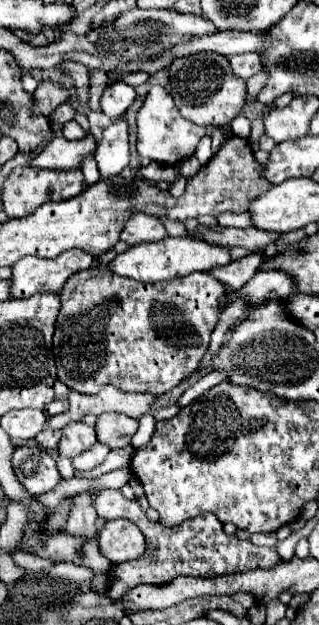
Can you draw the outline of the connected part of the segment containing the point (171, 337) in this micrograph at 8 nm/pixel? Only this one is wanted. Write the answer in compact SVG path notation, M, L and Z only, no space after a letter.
M96 264L74 274L62 288L60 300L62 308L54 332L54 358L60 382L80 394L96 394L102 386L112 384L122 392L160 396L198 370L208 352L212 330L228 306L228 290L208 272L192 272L186 280L168 284L142 284L126 276L114 276L106 266Z

